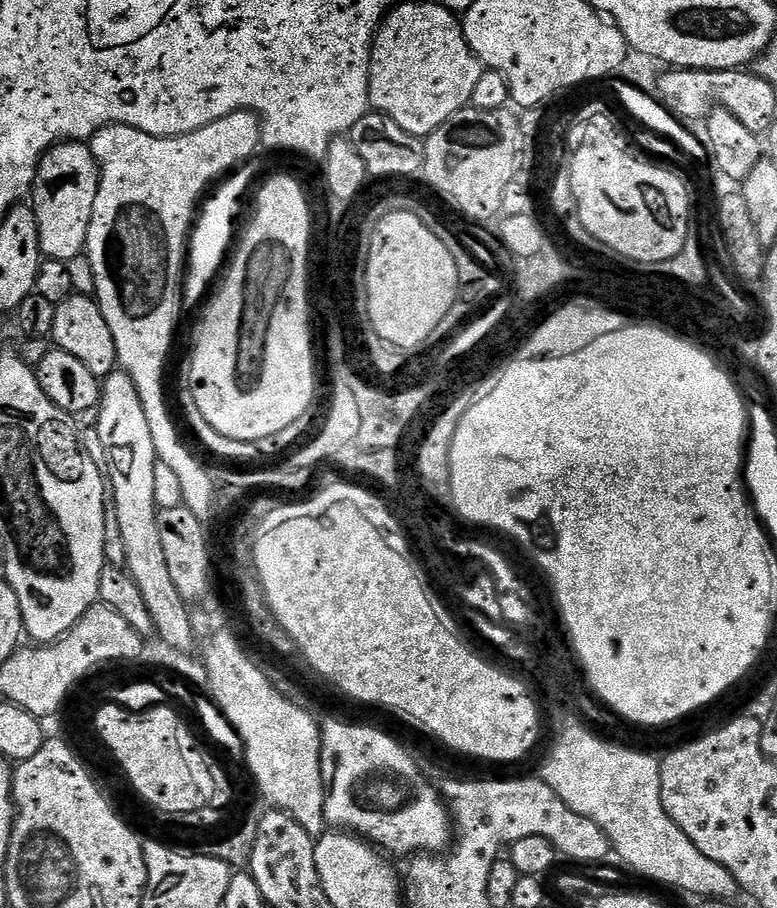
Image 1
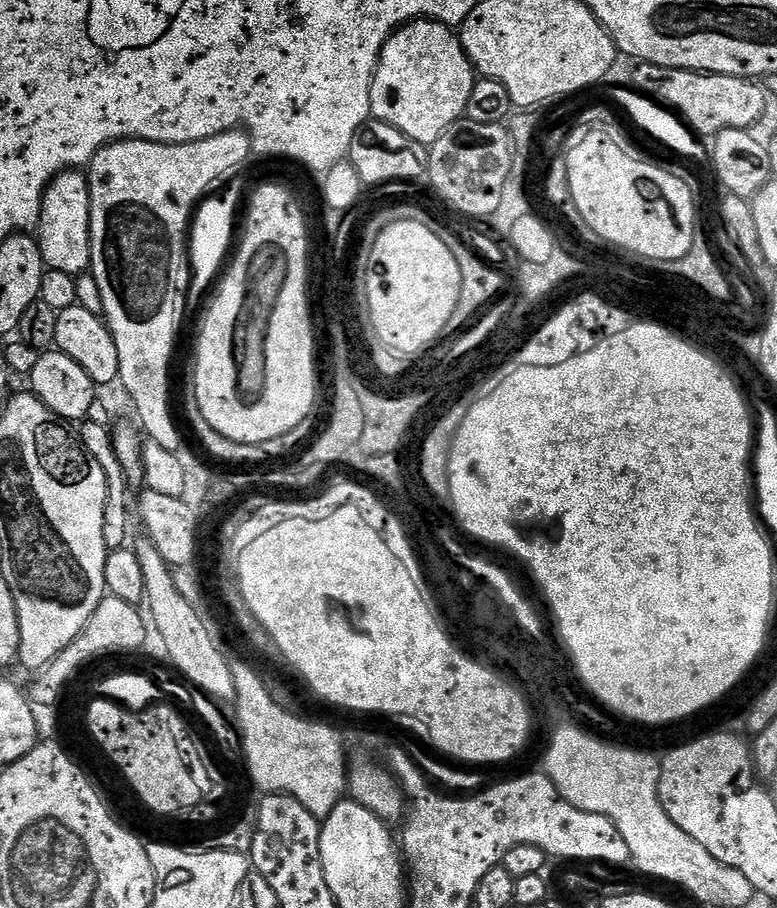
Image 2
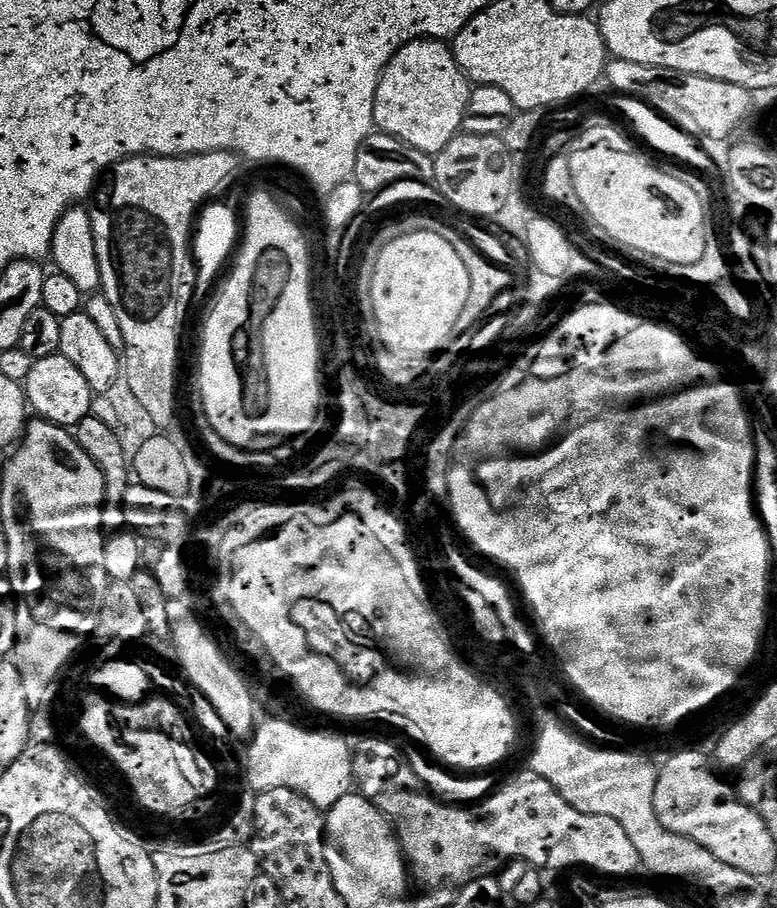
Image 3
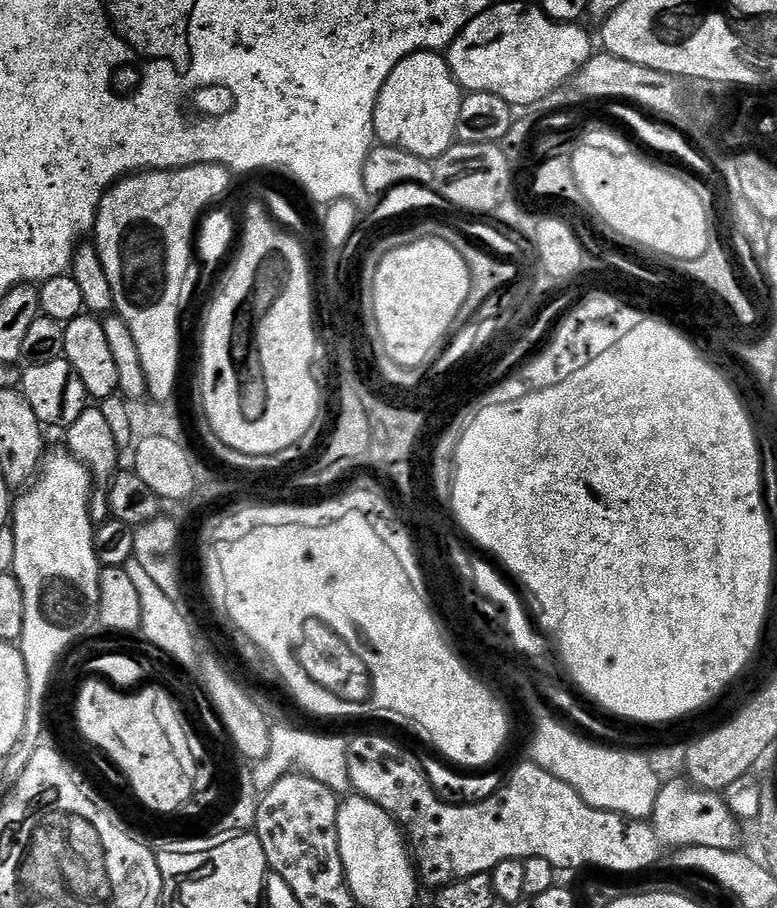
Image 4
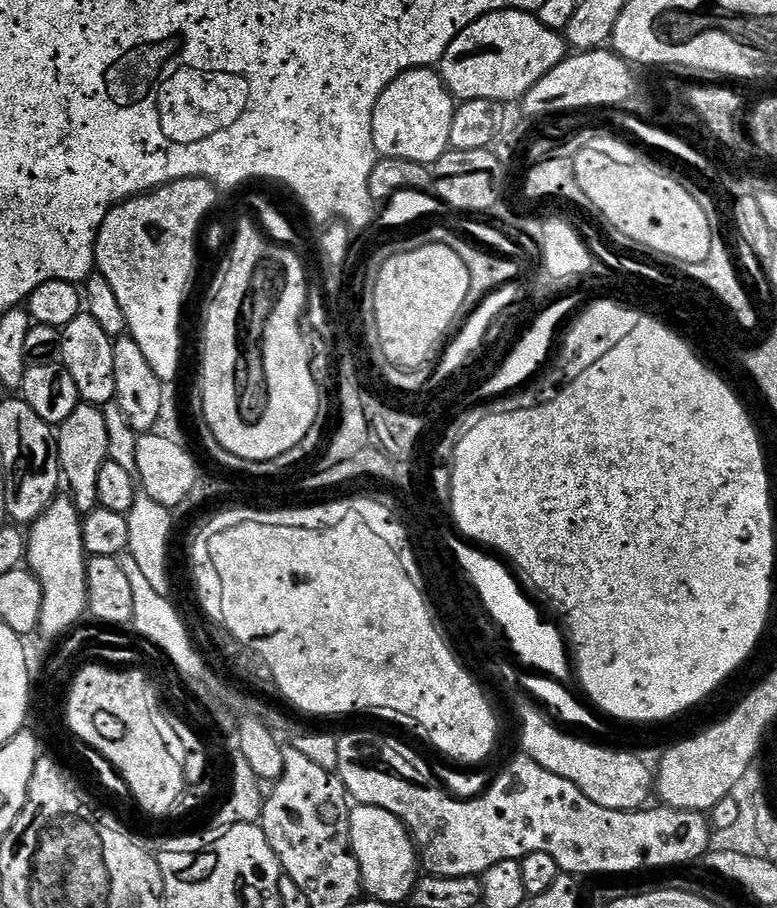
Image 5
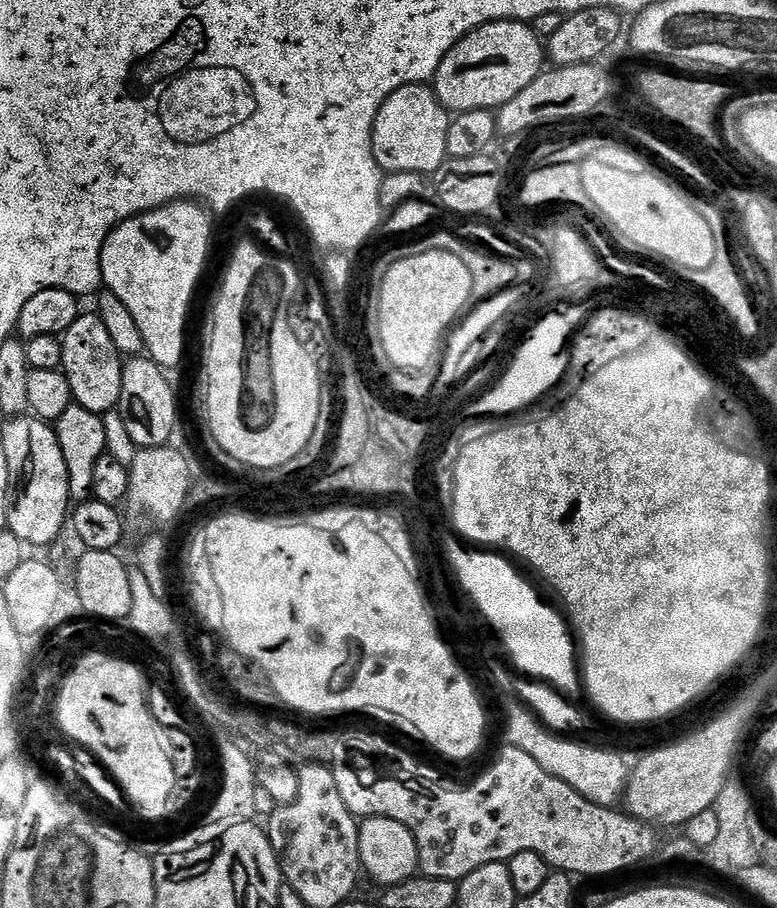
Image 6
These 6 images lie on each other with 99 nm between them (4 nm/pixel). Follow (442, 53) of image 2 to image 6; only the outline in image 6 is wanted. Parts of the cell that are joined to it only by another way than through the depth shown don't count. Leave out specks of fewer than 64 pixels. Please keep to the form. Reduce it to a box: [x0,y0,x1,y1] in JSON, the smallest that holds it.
[372,83,449,177]

